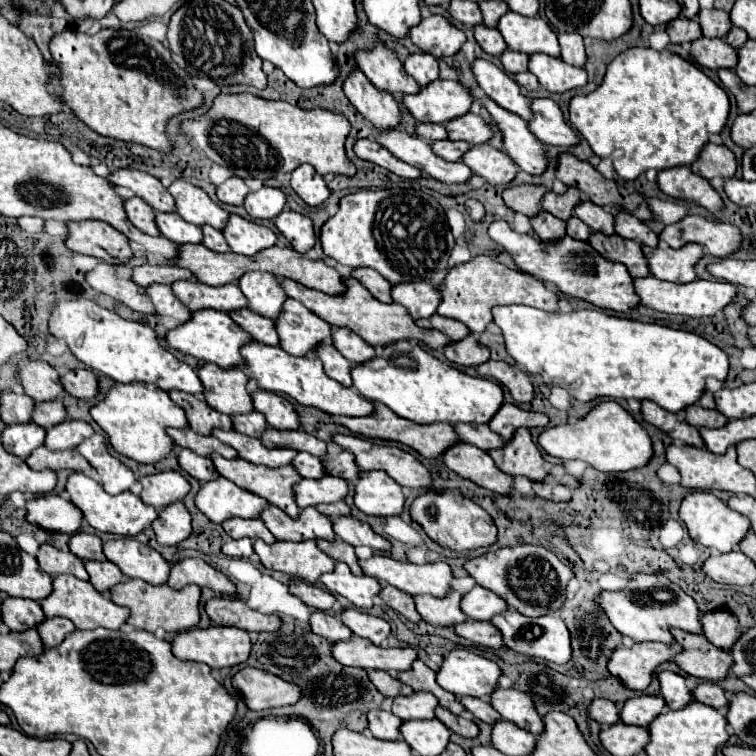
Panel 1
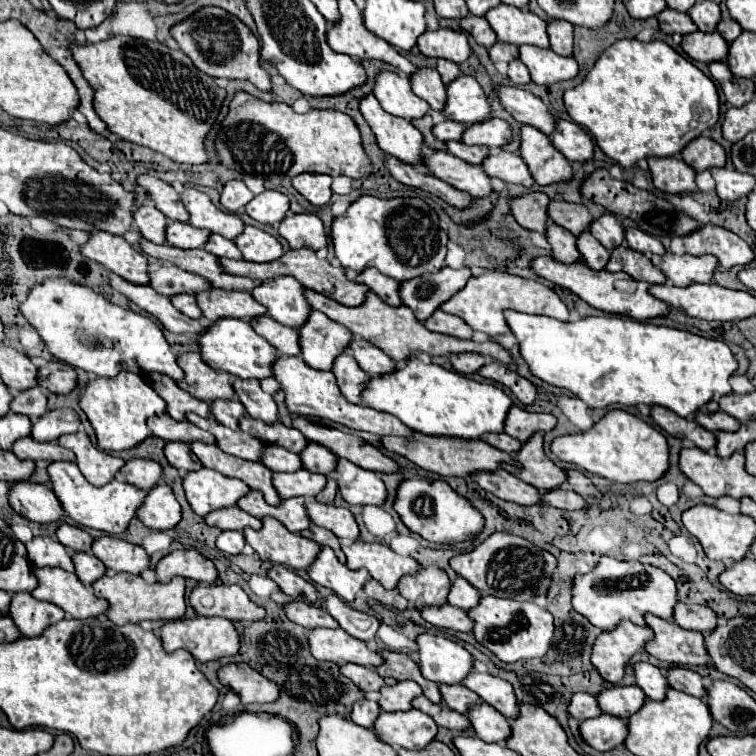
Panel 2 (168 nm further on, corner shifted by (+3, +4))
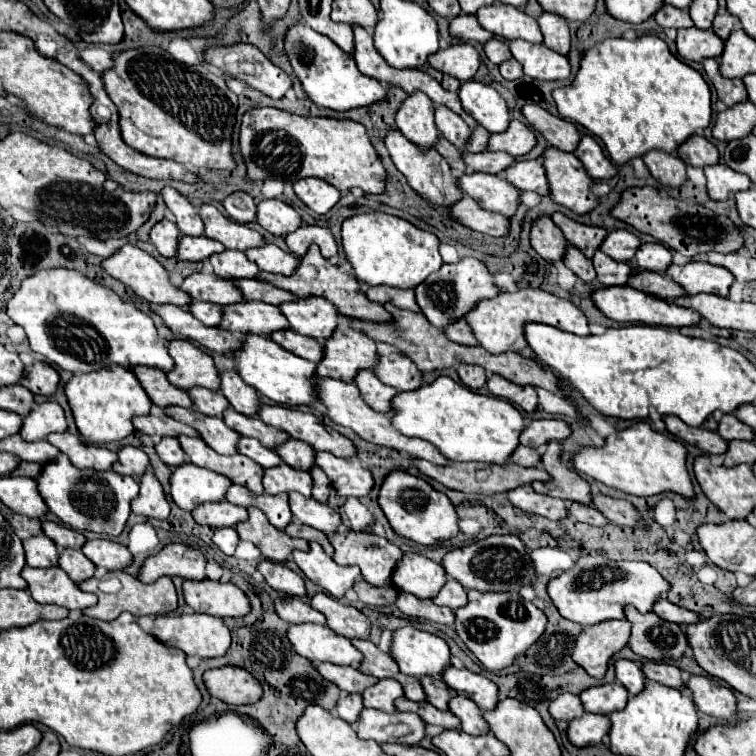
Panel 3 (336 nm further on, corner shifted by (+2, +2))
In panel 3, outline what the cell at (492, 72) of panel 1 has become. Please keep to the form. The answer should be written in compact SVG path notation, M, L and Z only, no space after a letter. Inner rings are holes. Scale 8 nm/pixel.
M525 104L521 108L521 114L535 128L535 132L545 136L545 140L551 146L555 146L563 152L573 152L575 150L581 136L579 136L579 130L569 120L553 116L537 104Z

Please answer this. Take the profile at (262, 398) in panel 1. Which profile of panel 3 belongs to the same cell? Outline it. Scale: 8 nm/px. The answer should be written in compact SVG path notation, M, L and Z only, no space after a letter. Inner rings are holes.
M235 370L229 372L221 372L221 392L225 394L225 398L231 402L231 406L245 414L245 416L257 416L259 412L259 396L257 390L247 386L239 374L235 374Z

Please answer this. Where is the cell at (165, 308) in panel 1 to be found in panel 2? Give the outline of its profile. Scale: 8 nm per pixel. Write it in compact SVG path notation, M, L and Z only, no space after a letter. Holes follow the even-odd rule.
M178 294L178 296L170 298L170 300L172 300L172 304L174 304L178 310L182 310L186 316L190 316L190 318L200 318L200 316L202 316L202 310L198 308L198 304L196 304L194 296Z

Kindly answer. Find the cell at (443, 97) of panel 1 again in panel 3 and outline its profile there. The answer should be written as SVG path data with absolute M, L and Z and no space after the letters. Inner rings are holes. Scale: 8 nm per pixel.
M467 80L459 88L459 98L463 110L471 114L483 128L493 132L503 132L509 126L509 108L505 100L489 84L477 80Z

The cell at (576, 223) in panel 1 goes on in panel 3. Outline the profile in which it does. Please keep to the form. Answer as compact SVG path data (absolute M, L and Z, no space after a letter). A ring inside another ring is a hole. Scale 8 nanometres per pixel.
M601 248L593 256L593 266L597 270L597 280L601 284L605 284L605 286L621 286L621 284L627 284L627 278L631 274L631 266L627 266L627 262L613 260Z

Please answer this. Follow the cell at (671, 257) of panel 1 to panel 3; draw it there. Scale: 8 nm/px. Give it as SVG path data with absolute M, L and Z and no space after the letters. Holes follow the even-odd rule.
M687 262L685 266L671 264L665 270L679 286L687 290L687 294L701 294L711 292L717 296L727 296L733 276L723 266L713 266L709 262Z

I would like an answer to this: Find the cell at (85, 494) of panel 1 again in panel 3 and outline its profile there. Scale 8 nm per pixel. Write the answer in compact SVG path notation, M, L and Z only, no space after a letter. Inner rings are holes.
M59 454L59 458L43 466L41 474L37 476L37 486L49 510L65 524L81 532L91 530L107 536L119 536L123 532L125 522L131 514L129 504L135 496L139 496L139 482L135 478L121 476L113 470L79 470L65 454Z

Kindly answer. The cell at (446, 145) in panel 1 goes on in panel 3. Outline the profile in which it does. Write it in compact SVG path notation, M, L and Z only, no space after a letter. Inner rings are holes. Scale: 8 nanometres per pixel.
M487 150L479 152L479 154L465 152L465 154L461 154L461 158L475 172L487 172L487 174L497 174L497 172L505 170L507 166L511 166L511 162L515 160L507 152L487 152Z

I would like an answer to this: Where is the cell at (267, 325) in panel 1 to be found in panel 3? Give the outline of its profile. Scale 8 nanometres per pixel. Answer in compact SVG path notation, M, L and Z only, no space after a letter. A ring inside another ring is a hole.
M277 330L271 334L271 338L285 350L309 360L309 362L319 362L319 358L323 356L323 346L319 346L319 342L315 338L309 336L301 336L293 330Z

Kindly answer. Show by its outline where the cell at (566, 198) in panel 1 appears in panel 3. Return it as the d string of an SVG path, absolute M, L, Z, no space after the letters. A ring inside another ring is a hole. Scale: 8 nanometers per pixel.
M555 212L551 216L551 220L561 228L563 236L567 238L567 242L571 242L573 246L577 246L587 258L593 258L593 252L601 246L603 238L607 236L605 228L581 224L577 220L565 216L563 212Z

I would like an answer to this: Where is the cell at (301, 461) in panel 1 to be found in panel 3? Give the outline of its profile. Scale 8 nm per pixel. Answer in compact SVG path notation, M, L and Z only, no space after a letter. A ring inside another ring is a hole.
M241 438L239 440L239 452L241 454L245 454L247 458L251 458L253 462L257 462L261 468L275 468L275 466L279 466L283 460L281 460L281 456L275 452L275 450L271 450L271 448L265 448L263 444L259 444L257 440L253 440L253 438Z

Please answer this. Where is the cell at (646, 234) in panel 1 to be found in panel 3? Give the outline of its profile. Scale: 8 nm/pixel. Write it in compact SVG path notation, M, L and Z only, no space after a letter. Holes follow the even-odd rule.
M645 242L637 248L635 262L643 270L665 272L665 268L671 264L671 250L667 250L659 242Z

